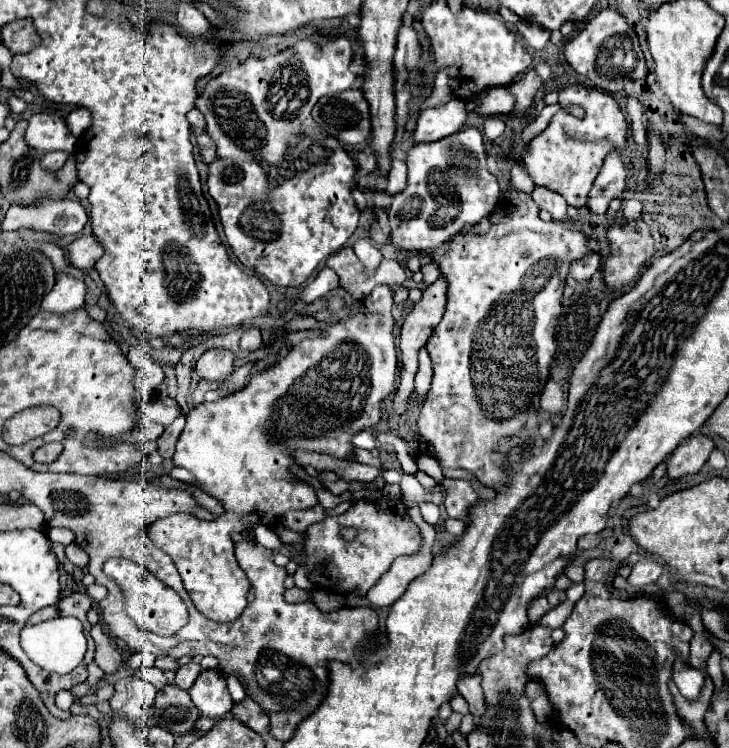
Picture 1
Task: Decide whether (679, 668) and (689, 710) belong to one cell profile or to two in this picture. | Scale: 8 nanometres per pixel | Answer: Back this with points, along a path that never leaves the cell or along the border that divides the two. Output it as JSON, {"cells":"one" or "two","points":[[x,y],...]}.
{"cells":"two","points":[[673,680],[684,697],[694,700],[700,696],[706,675]]}

